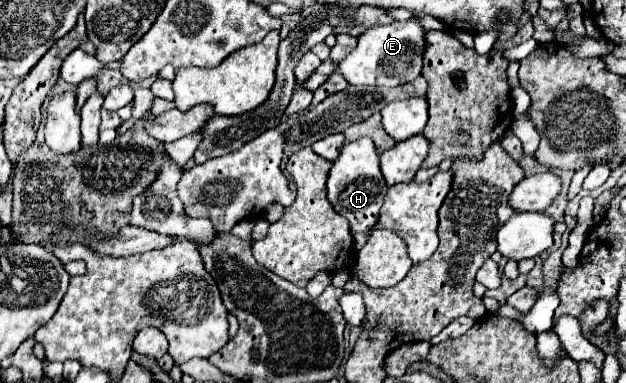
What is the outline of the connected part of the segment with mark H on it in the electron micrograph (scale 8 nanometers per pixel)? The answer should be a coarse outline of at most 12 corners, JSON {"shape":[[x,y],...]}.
{"shape":[[344,143],[326,187],[352,233],[376,223],[388,191],[376,145]]}

